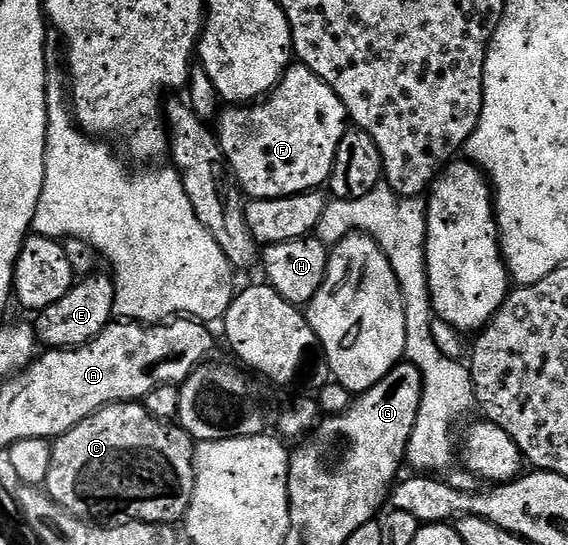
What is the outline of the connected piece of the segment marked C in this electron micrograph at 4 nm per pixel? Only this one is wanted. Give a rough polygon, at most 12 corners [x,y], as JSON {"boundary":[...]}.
{"boundary":[[142,403],[52,443],[45,491],[100,526],[175,526],[196,441]]}

